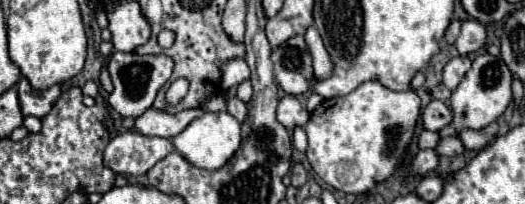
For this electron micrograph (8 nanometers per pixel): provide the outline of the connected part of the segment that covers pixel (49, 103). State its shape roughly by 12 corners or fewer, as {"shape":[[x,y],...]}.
{"shape":[[19,83],[23,117],[43,119],[55,105],[61,85],[35,91]]}

